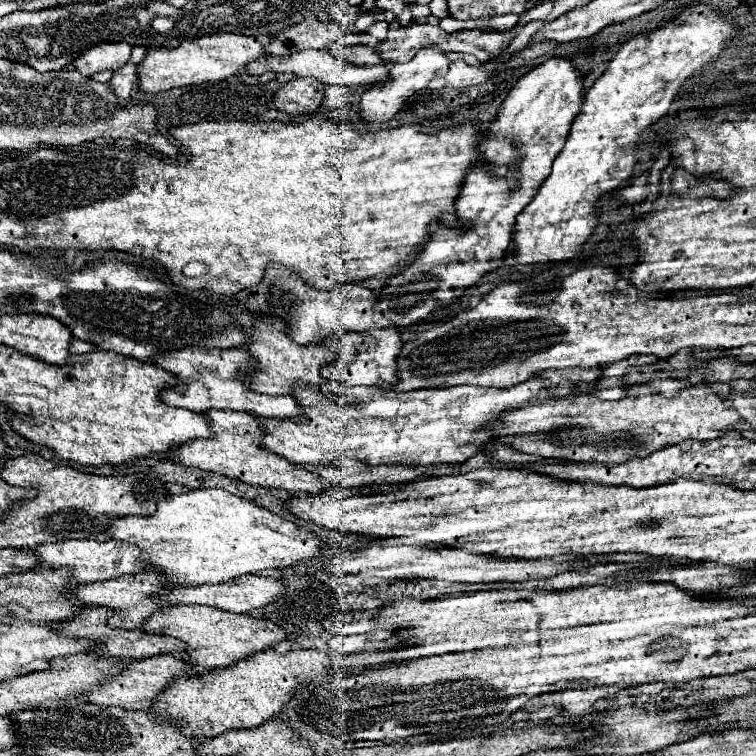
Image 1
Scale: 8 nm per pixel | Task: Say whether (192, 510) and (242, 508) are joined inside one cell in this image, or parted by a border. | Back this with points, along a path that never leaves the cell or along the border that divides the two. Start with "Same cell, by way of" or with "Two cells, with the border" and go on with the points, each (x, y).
Same cell, by way of (202, 516), (216, 521)

